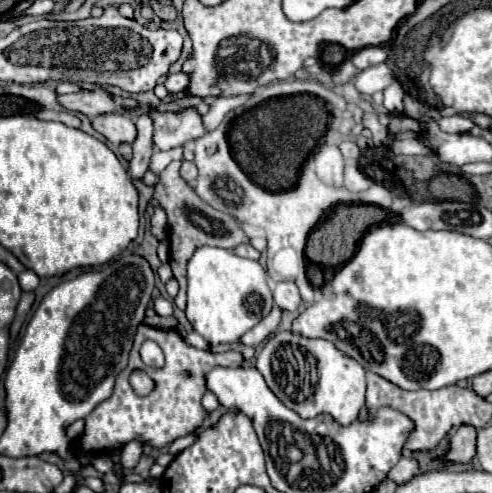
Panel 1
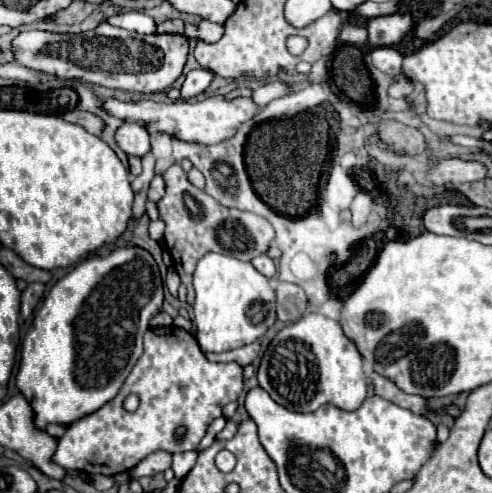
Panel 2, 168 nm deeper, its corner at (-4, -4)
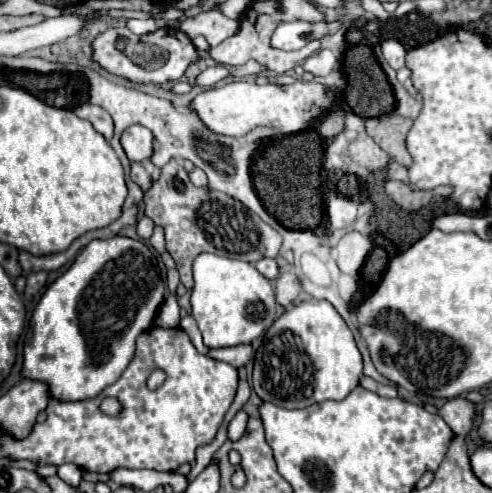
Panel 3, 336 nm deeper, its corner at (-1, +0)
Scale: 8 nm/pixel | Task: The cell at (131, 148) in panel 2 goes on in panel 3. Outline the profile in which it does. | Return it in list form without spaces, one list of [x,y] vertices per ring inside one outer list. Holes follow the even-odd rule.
[[[130,126],[122,134],[122,148],[130,162],[142,162],[152,156],[152,132],[144,126]]]

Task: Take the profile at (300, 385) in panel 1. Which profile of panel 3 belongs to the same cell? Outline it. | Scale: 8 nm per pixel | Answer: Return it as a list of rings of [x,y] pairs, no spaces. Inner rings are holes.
[[[304,300],[284,310],[284,314],[268,328],[262,346],[256,350],[252,388],[262,402],[270,402],[280,408],[306,408],[316,402],[346,398],[358,386],[360,376],[362,354],[344,318],[328,300]]]

